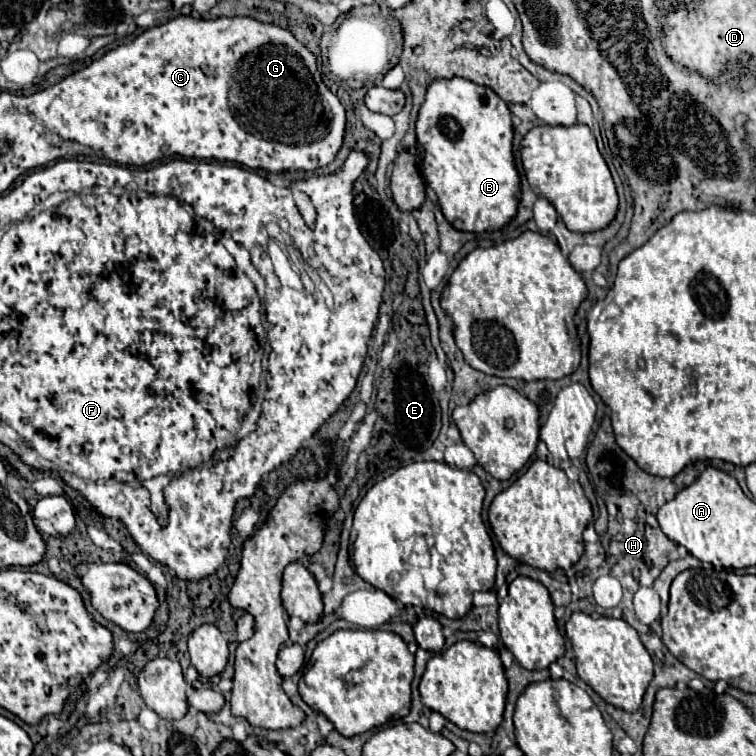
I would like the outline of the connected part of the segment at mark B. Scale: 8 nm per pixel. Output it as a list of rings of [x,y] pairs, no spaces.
[[[463,78],[435,80],[427,88],[417,118],[417,140],[423,148],[423,176],[435,190],[447,222],[461,232],[487,232],[507,226],[519,208],[519,172],[513,158],[513,122],[507,104],[491,90]]]

